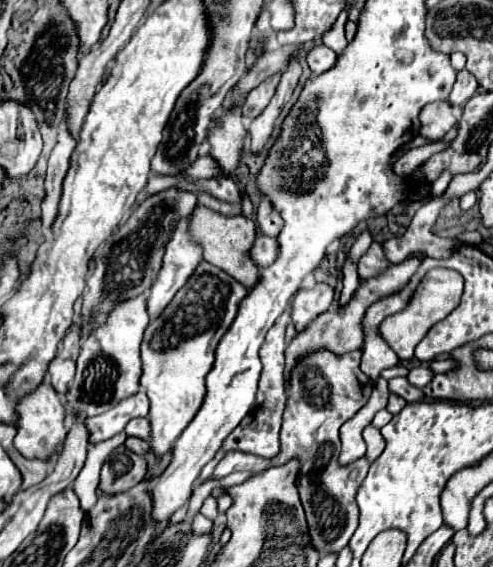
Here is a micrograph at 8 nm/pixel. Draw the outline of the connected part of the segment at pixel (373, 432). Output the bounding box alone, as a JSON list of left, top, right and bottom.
[364,426,386,462]

